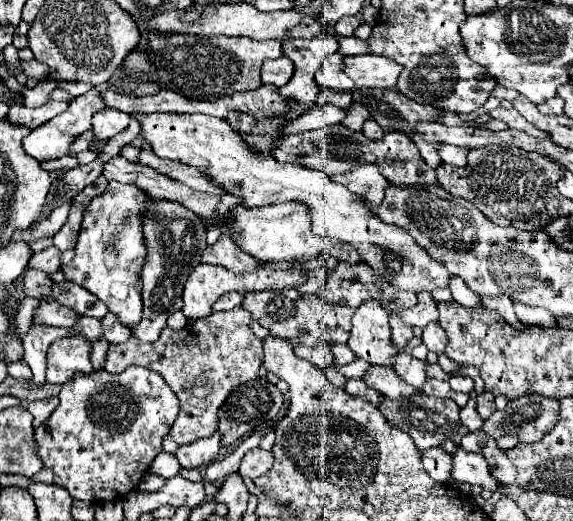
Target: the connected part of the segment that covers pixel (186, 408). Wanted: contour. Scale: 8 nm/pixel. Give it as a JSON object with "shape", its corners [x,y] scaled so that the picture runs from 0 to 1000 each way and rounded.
{"shape":[[[410,589],[403,597],[368,601],[365,608],[344,612],[316,635],[298,635],[288,628],[271,658],[250,658],[229,647],[222,658],[190,666],[183,697],[190,716],[211,716],[229,701],[246,701],[274,712],[309,758],[316,785],[305,816],[284,839],[284,866],[302,869],[316,854],[368,839],[379,827],[379,789],[396,758],[414,739],[452,724],[452,704],[459,697],[459,658],[435,631],[435,616],[438,605],[424,589]]]}

